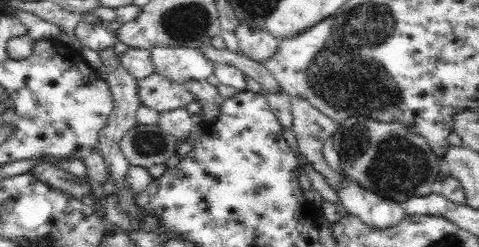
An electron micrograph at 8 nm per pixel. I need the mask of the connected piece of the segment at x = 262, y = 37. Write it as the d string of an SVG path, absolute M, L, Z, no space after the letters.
M239 23L234 33L238 39L239 53L251 61L261 64L277 51L278 39L248 23Z

